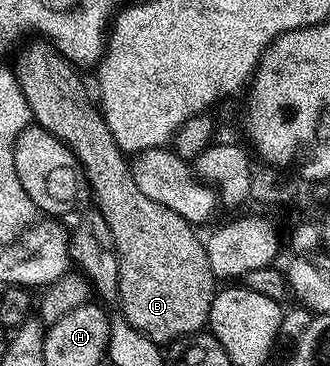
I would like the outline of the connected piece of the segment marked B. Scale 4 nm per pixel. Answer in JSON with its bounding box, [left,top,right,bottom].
[16,44,216,344]

